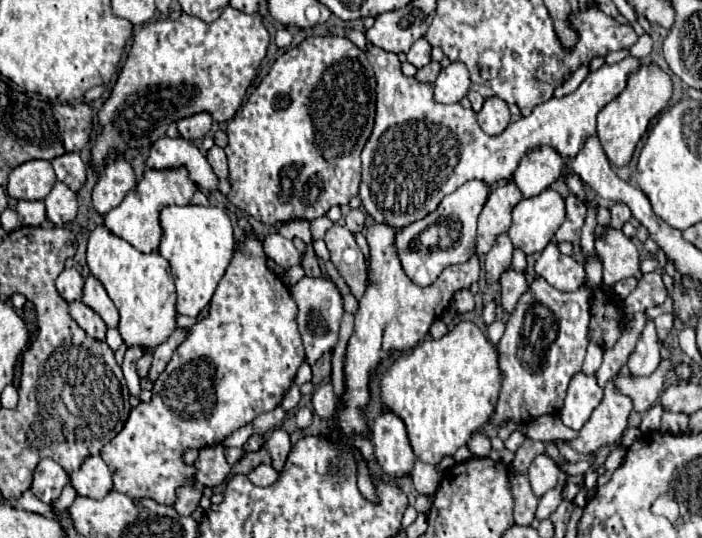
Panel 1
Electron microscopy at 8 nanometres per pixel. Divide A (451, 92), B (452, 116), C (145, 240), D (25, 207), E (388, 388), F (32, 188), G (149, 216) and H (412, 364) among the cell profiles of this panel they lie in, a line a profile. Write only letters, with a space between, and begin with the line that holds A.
A
B
C G
D
E H
F

